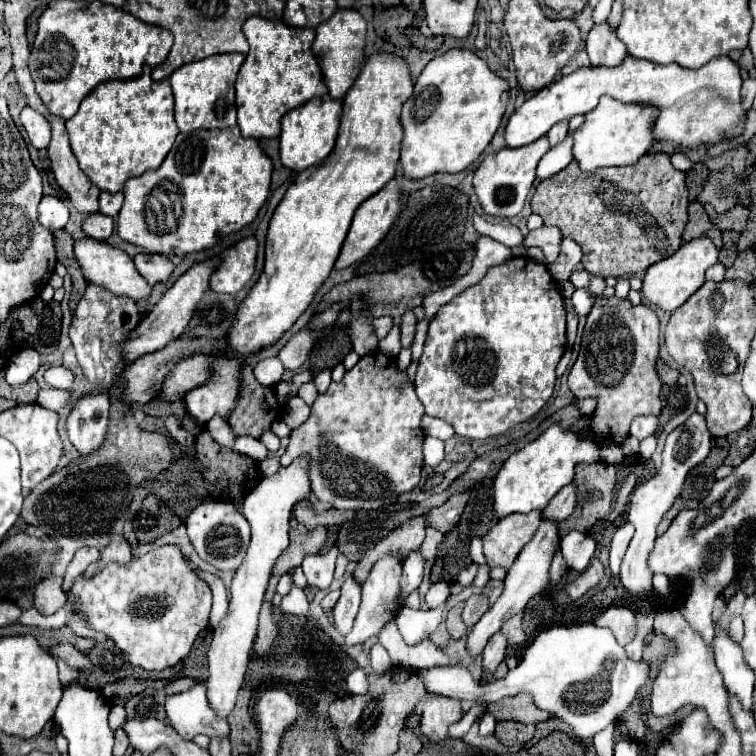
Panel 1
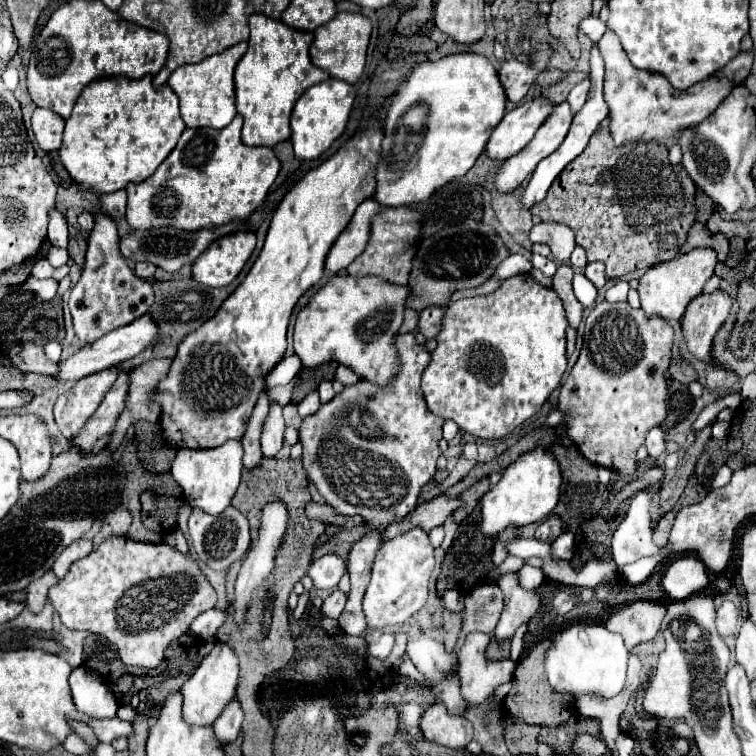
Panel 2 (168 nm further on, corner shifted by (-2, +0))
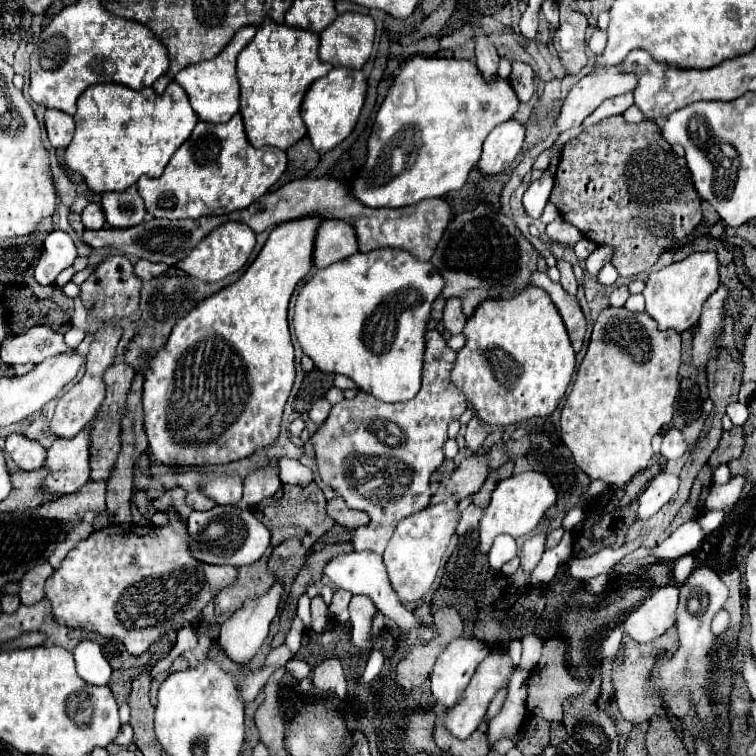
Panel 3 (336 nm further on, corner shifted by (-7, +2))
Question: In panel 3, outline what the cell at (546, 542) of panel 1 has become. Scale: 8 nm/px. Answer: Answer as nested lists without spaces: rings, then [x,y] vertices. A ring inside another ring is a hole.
[[[490,652],[476,668],[466,692],[462,694],[462,698],[452,706],[448,708],[448,714],[446,714],[446,728],[456,736],[456,738],[468,738],[482,722],[484,714],[486,714],[486,708],[488,704],[492,702],[492,698],[498,694],[498,690],[506,688],[510,678],[512,678],[512,672],[514,672],[514,664],[510,660],[510,656],[505,652]]]

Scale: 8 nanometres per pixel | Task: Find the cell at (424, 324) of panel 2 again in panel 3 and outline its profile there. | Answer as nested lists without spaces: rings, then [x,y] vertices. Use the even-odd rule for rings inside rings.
[[[450,298],[450,300],[446,302],[444,314],[442,314],[442,326],[444,326],[450,334],[460,334],[464,324],[466,324],[466,316],[462,314],[462,306],[460,306],[458,298]]]

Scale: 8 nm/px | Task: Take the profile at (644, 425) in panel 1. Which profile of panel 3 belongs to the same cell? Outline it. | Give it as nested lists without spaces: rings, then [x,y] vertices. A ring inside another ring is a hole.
[[[670,428],[664,436],[662,436],[662,448],[660,454],[668,460],[678,460],[682,454],[686,452],[686,440],[682,438],[682,432],[676,428]]]

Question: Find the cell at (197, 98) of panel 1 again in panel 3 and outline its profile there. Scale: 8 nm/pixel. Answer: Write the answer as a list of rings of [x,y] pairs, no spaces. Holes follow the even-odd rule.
[[[244,26],[232,40],[230,44],[222,50],[222,54],[218,54],[212,60],[206,62],[198,62],[198,64],[190,64],[186,68],[182,68],[176,74],[176,82],[184,88],[184,92],[190,98],[190,104],[194,108],[194,112],[198,114],[198,118],[202,122],[212,122],[212,124],[224,124],[228,122],[240,108],[240,88],[238,88],[238,78],[236,78],[236,58],[240,54],[242,48],[246,48],[250,44],[250,40],[256,34],[256,26]]]

